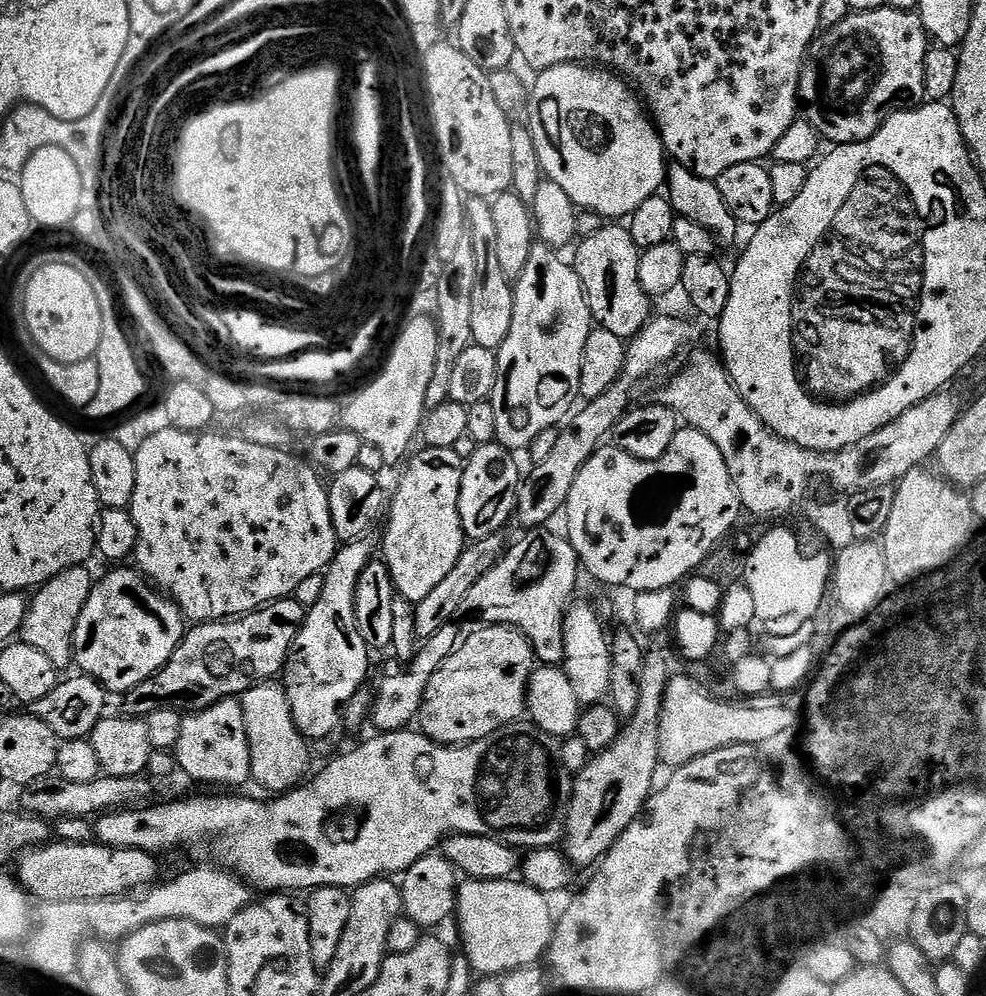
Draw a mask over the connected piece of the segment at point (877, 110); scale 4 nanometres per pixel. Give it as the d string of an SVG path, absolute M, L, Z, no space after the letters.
M886 7L869 12L849 12L838 26L817 35L810 58L805 59L798 97L803 119L814 126L821 138L833 140L831 143L836 146L868 140L894 113L919 108L925 103L924 63L929 47L930 37L924 31L919 11Z

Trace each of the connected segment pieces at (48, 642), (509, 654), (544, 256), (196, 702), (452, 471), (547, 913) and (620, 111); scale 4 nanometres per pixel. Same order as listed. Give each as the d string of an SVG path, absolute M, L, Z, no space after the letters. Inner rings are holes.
M84 566L67 568L62 570L62 574L50 578L45 584L35 589L33 596L36 597L28 600L28 609L18 633L23 643L34 646L34 650L39 650L41 654L46 654L46 658L50 658L50 662L54 662L58 670L68 667L71 669L74 664L72 635L94 585L94 576L91 576L86 569L87 567Z
M508 624L484 625L460 641L438 674L430 678L420 707L419 731L435 744L459 746L517 723L528 707L528 681L537 664L536 651L520 629Z
M543 242L533 243L526 270L514 280L514 318L510 318L510 334L506 334L506 342L502 342L496 352L497 381L490 397L494 406L495 443L516 454L523 448L524 451L531 449L534 438L538 438L542 430L563 425L573 411L572 403L577 403L580 394L582 350L586 350L586 338L590 338L594 321L575 267L560 256L563 255L557 249Z
M289 598L266 604L257 611L249 612L247 616L200 622L189 627L166 666L123 697L123 711L133 718L146 718L154 710L163 708L176 708L181 714L191 714L223 700L243 697L247 688L271 681L283 673L284 663L288 661L288 651L304 624L305 615L306 609L295 598Z
M424 446L421 449L407 461L408 469L401 474L396 493L393 496L391 493L382 553L383 562L390 570L392 585L396 587L396 595L406 598L413 605L422 602L422 598L431 594L434 586L438 586L438 582L454 570L454 562L458 562L466 547L458 510L466 461L458 458L452 448Z
M509 878L507 880L470 880L465 879L459 885L456 894L456 914L454 917L455 923L460 923L460 940L464 943L462 952L468 956L469 962L472 963L472 971L476 974L483 974L484 976L500 976L503 972L513 972L515 968L526 968L535 965L537 962L545 959L548 948L551 946L552 935L554 929L554 912L548 909L549 897L545 893L534 890L530 885L521 882L516 878Z
M563 64L562 66L548 68L535 78L537 80L530 84L530 91L526 96L526 113L528 112L526 123L534 138L534 150L538 150L540 170L547 179L553 180L558 186L562 186L562 190L566 190L566 194L570 194L570 198L575 202L577 209L585 212L596 212L609 221L616 222L621 219L619 216L631 217L632 212L638 210L638 206L642 206L642 202L646 202L646 198L657 195L665 187L669 161L666 159L660 134L656 131L656 126L652 123L639 95L621 77L600 66Z

